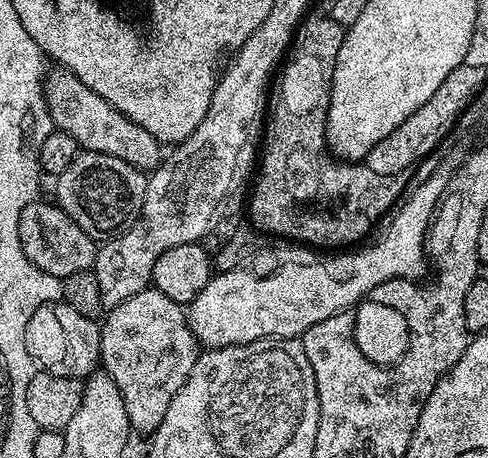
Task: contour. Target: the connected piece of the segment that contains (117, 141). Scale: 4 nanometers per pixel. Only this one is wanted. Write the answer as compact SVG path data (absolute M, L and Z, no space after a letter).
M61 70L50 75L47 84L50 96L59 98L59 80L61 80L61 112L54 112L51 116L52 121L60 131L69 132L80 149L119 157L143 172L154 171L162 163L161 142L144 127L139 127L128 119L123 112L116 110L107 99L101 98L99 94L81 83L71 72Z

